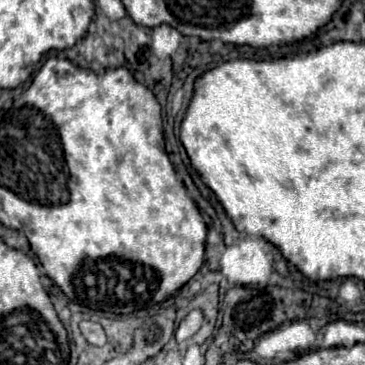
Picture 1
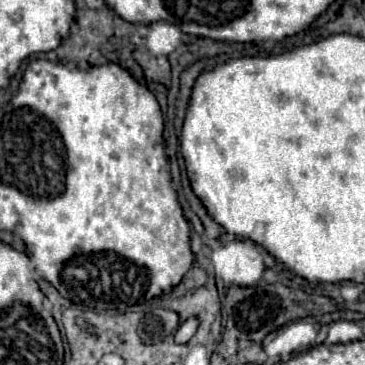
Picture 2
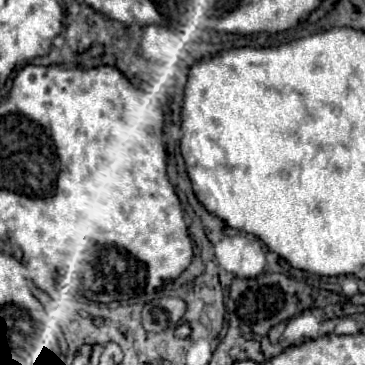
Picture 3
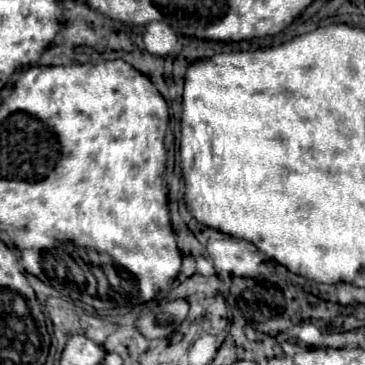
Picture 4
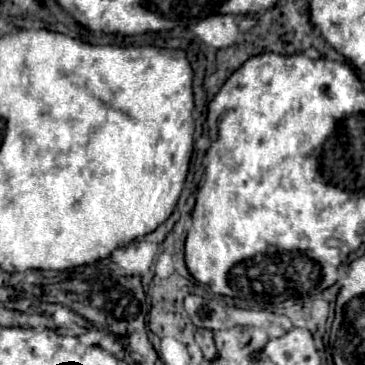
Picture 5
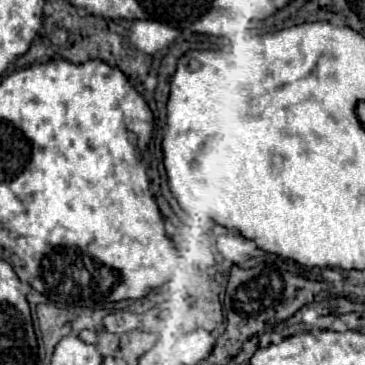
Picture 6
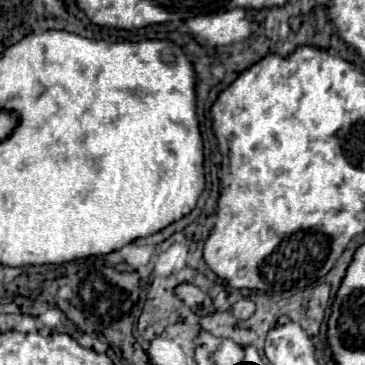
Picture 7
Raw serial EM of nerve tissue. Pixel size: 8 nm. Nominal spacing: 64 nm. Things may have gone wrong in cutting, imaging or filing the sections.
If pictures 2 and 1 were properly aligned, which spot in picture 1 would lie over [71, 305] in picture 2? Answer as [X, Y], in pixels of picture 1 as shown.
[73, 307]

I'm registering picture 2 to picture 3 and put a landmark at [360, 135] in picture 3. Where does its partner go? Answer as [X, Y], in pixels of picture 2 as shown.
[357, 141]

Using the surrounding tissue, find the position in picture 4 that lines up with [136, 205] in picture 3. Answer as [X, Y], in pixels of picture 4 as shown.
[129, 211]

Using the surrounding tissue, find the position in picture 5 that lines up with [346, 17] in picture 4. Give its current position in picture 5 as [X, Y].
[15, 23]

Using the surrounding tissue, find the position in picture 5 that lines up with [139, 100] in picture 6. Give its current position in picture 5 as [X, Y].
[227, 89]

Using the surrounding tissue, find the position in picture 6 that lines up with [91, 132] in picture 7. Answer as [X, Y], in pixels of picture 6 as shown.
[272, 125]

